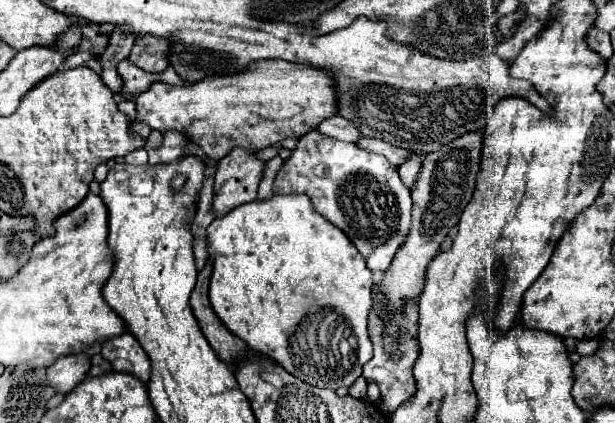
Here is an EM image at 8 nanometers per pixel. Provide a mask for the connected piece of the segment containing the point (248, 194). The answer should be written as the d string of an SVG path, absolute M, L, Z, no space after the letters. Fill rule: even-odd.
M235 148L217 162L211 212L215 216L225 216L233 208L253 202L257 198L257 186L261 178L263 162L255 156L255 152Z

